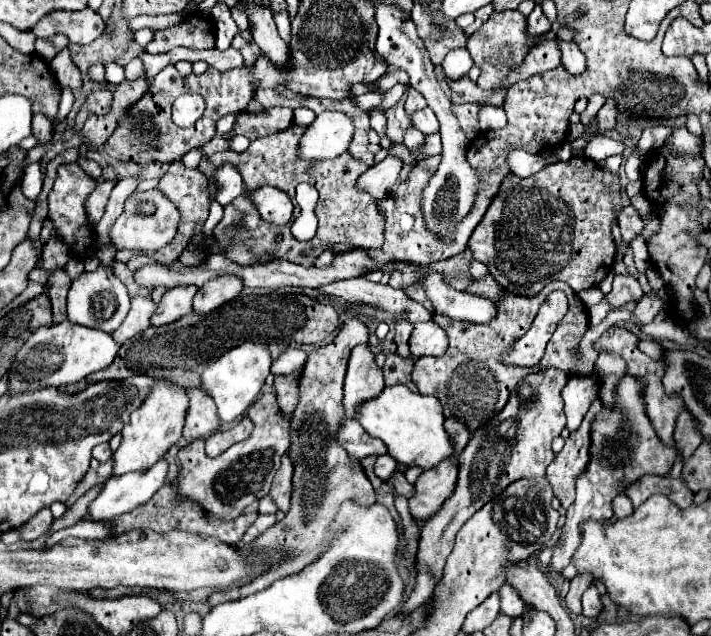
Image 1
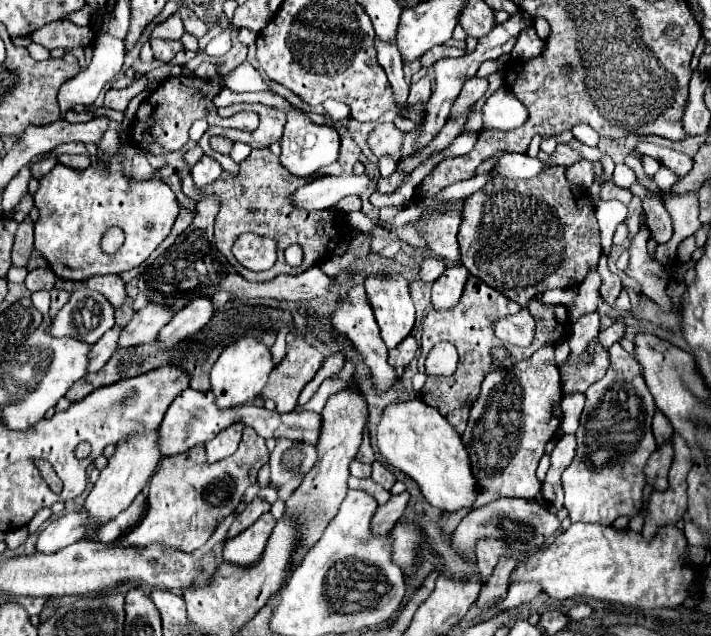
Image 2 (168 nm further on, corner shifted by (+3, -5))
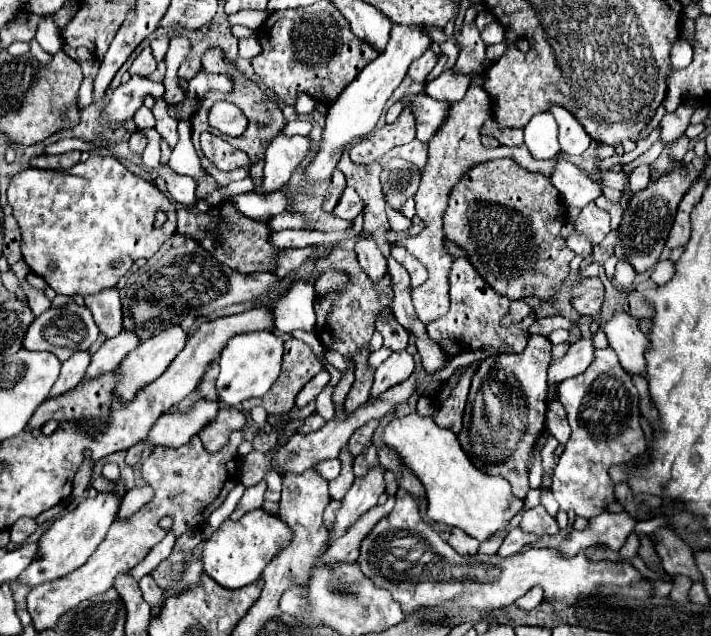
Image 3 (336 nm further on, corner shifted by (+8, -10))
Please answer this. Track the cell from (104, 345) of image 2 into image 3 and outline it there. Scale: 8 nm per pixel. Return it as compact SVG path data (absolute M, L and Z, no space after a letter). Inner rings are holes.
M85 350L85 352L73 354L67 362L63 362L61 376L55 382L55 386L53 386L49 396L59 396L59 394L65 394L71 388L75 388L83 380L83 376L85 376L85 370L89 366L89 358L91 358L91 352Z

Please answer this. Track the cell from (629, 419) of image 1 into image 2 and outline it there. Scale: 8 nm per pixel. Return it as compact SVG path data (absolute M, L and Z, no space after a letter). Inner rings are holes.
M614 343L608 349L608 355L610 355L610 367L606 375L584 391L586 405L580 417L580 427L576 431L578 451L574 461L562 473L564 507L568 509L568 517L572 519L572 523L584 521L584 523L612 525L618 515L638 515L642 505L642 489L644 489L642 469L648 457L656 451L656 441L650 429L656 405L654 399L650 397L650 391L646 389L646 383L640 373L640 365L638 361L634 361L630 353L626 353L620 347L620 343Z

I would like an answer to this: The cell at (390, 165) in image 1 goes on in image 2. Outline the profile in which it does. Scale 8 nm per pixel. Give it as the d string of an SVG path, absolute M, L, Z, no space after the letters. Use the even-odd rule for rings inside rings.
M330 175L330 177L318 177L312 183L306 183L304 187L296 189L290 195L292 205L312 211L312 209L330 209L334 207L342 197L348 195L364 195L374 181L366 175Z

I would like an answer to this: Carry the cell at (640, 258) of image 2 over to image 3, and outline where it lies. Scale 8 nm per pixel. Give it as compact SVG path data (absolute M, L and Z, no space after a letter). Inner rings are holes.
M621 260L621 262L617 264L615 280L617 280L621 286L631 286L631 284L633 284L633 280L635 280L635 276L637 276L637 272L629 266L629 262Z

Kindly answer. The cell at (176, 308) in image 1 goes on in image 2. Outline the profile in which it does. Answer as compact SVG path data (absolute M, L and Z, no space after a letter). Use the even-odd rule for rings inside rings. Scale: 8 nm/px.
M154 303L146 305L138 313L134 313L134 317L126 325L126 329L120 331L118 349L152 343L156 339L158 331L162 329L162 325L166 325L166 321L170 321L172 315L174 315L174 309L170 309L170 307L154 305Z

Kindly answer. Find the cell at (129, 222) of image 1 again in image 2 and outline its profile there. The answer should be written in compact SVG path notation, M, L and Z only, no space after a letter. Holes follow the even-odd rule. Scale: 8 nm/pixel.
M114 159L110 163L90 163L90 167L84 171L76 171L72 167L56 163L56 167L50 173L38 179L34 207L40 211L40 217L34 225L34 249L42 253L54 275L64 281L86 281L94 275L104 273L120 275L124 271L130 271L132 267L138 267L168 237L180 211L172 189L162 179L146 179L132 183L126 175L124 165ZM110 227L120 227L126 235L124 245L118 249L116 255L106 255L100 247L100 239Z

